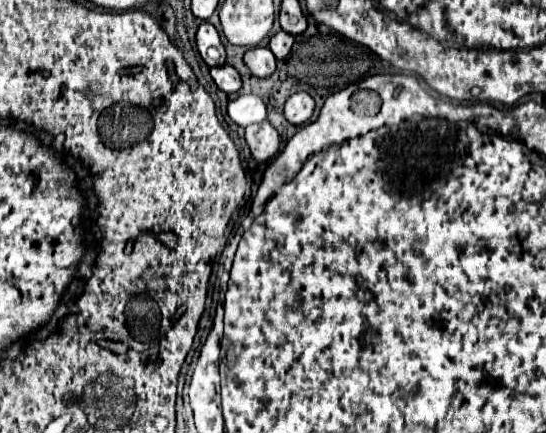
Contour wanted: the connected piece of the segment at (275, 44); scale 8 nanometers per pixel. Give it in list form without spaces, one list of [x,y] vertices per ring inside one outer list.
[[[279,31],[277,35],[271,37],[271,41],[269,41],[269,49],[273,51],[273,55],[275,55],[277,59],[285,59],[285,57],[289,55],[289,51],[291,51],[293,41],[295,41],[295,39],[293,39],[291,33]]]

